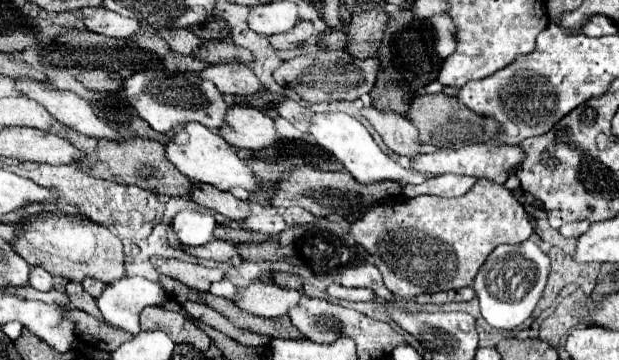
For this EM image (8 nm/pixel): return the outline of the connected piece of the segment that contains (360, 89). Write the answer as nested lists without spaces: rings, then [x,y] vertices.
[[[317,49],[295,59],[285,61],[275,73],[273,79],[293,89],[301,99],[309,103],[325,103],[325,101],[355,101],[361,95],[367,95],[375,87],[377,71],[379,71],[379,57],[369,59],[353,59],[347,51],[329,51]]]

